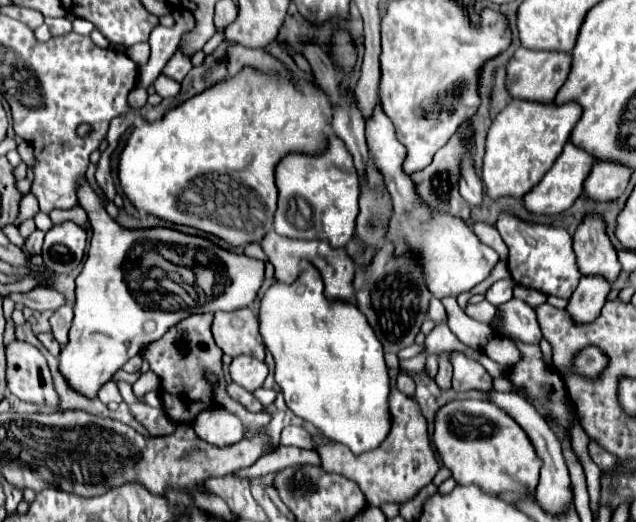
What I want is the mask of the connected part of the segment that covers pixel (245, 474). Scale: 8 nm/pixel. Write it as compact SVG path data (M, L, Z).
M276 447L276 451L262 457L262 463L258 459L252 467L240 469L236 475L240 479L250 479L250 477L258 477L258 475L264 475L264 473L270 473L270 471L280 471L280 469L286 469L286 467L308 465L308 463L320 465L320 457L318 457L316 451L300 449L300 447Z

